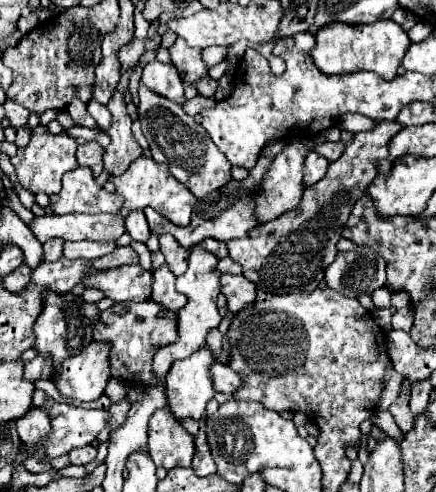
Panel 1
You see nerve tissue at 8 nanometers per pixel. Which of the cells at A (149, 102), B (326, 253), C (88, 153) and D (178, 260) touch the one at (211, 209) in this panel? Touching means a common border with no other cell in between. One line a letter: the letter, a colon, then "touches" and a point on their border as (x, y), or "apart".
A: touches (215, 190)
B: touches (243, 236)
C: apart
D: touches (175, 239)

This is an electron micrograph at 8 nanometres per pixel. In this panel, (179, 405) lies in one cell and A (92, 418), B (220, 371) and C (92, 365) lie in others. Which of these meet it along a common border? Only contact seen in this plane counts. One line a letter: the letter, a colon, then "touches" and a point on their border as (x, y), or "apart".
A: apart
B: touches (212, 377)
C: apart

